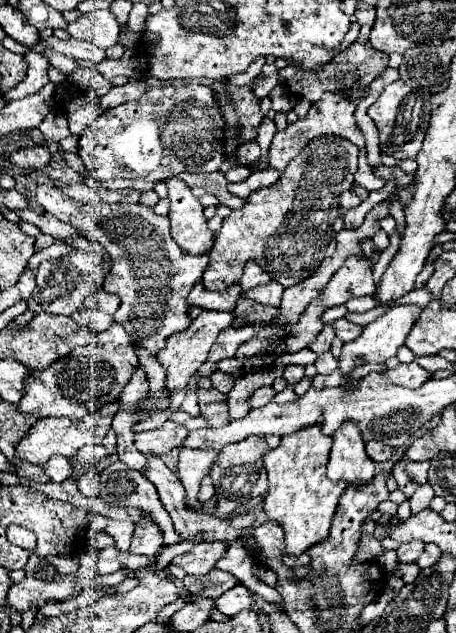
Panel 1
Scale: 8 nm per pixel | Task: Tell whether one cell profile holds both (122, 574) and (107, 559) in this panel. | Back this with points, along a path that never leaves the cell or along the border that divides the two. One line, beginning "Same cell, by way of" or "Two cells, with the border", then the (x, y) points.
Two cells, with the border (102, 576), (113, 574), (116, 571), (120, 570), (121, 568)

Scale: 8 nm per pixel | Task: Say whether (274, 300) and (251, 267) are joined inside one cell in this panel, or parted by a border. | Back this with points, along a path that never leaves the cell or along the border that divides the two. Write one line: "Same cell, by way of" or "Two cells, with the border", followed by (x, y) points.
Two cells, with the border (243, 292), (251, 290), (252, 288), (254, 288), (254, 286), (264, 285), (271, 281)

